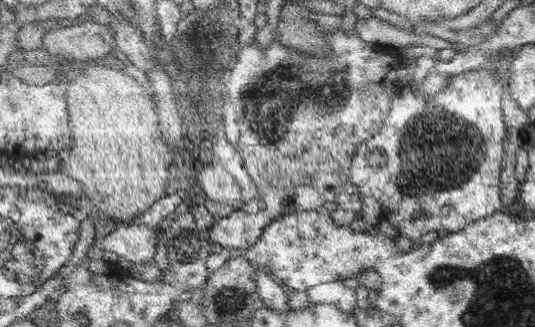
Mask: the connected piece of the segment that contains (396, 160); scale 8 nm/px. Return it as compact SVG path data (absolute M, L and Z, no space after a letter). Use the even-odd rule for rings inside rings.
M487 63L475 70L452 75L449 83L443 91L431 93L425 89L425 83L410 80L406 85L401 85L397 91L398 96L392 100L389 115L386 115L385 123L381 130L369 140L360 143L355 150L354 157L352 158L351 181L357 191L358 197L366 197L372 195L381 201L383 205L383 219L387 219L389 223L395 225L395 229L399 235L408 237L411 241L419 241L423 235L430 231L461 231L463 227L467 227L469 223L483 219L487 215L504 211L505 207L502 203L500 194L501 185L501 171L505 165L505 156L503 156L503 143L506 137L507 128L503 122L503 112L501 110L501 94L503 91L501 83L491 74L491 67Z

